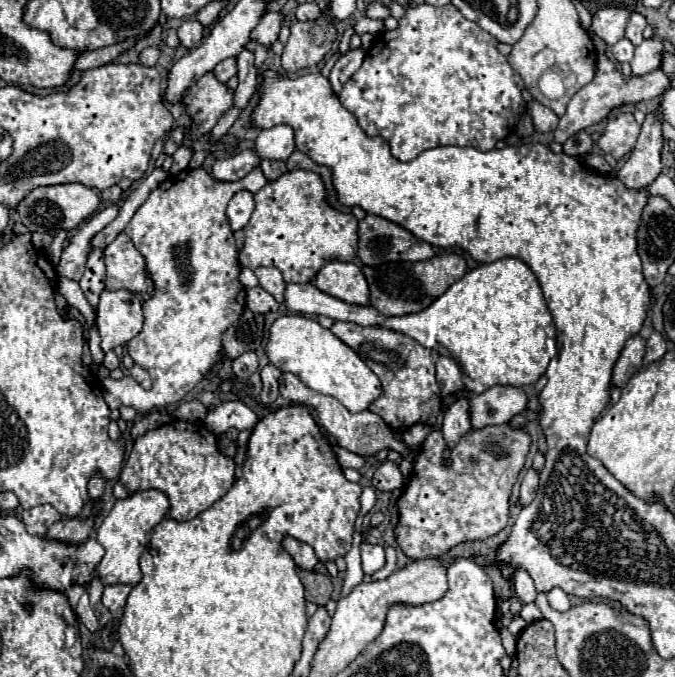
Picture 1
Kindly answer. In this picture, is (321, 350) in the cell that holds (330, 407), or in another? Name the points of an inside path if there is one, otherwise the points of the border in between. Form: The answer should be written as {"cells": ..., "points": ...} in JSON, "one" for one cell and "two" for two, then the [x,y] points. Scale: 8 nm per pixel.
{"cells":"two","points":[[282,373],[294,373],[307,387],[317,391],[317,393],[335,397],[351,413],[360,413],[361,411],[368,410]]}

